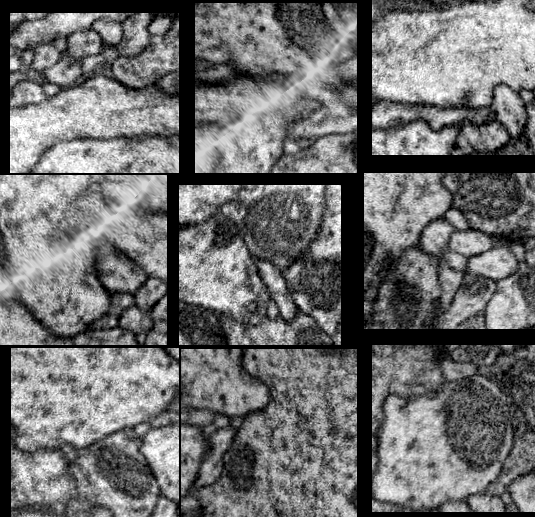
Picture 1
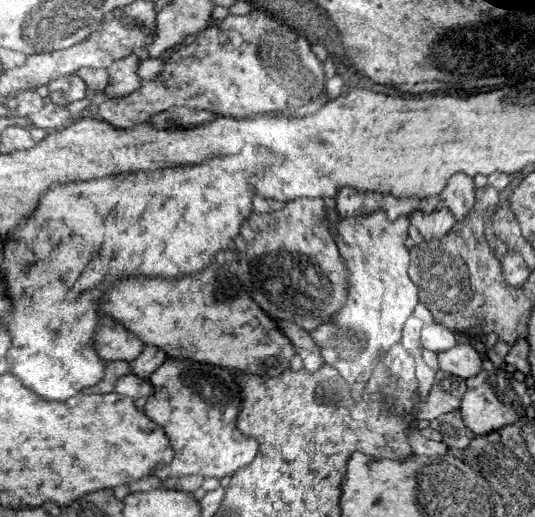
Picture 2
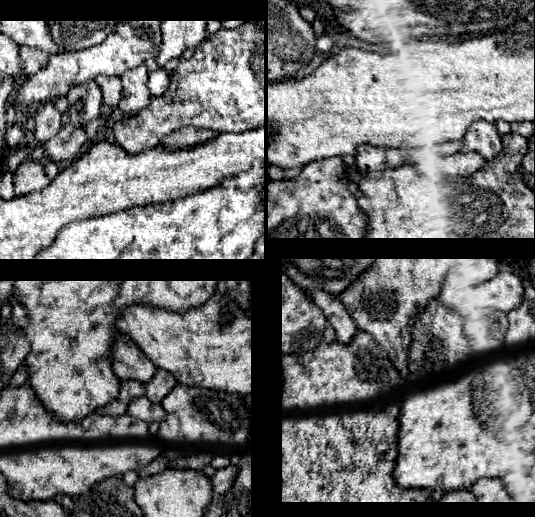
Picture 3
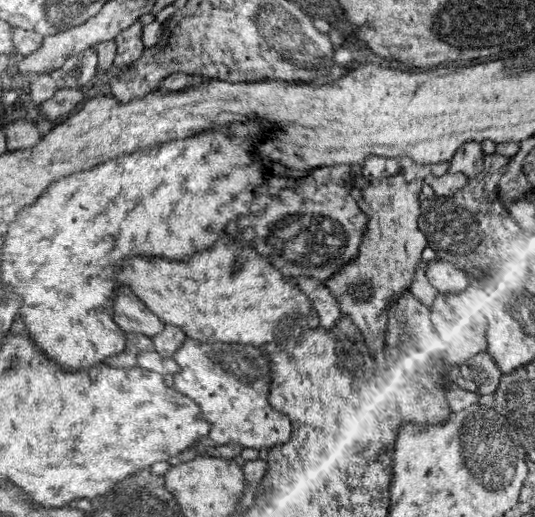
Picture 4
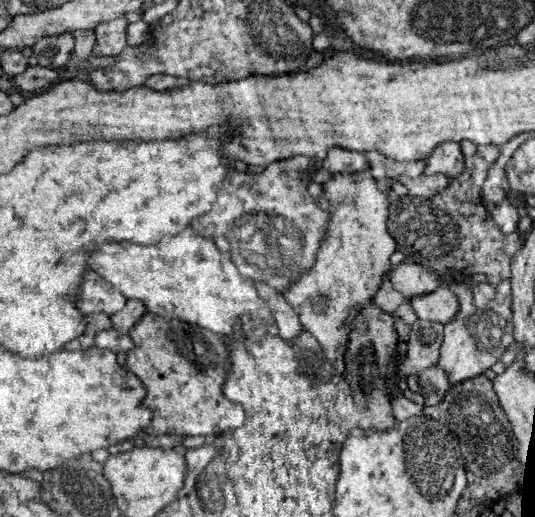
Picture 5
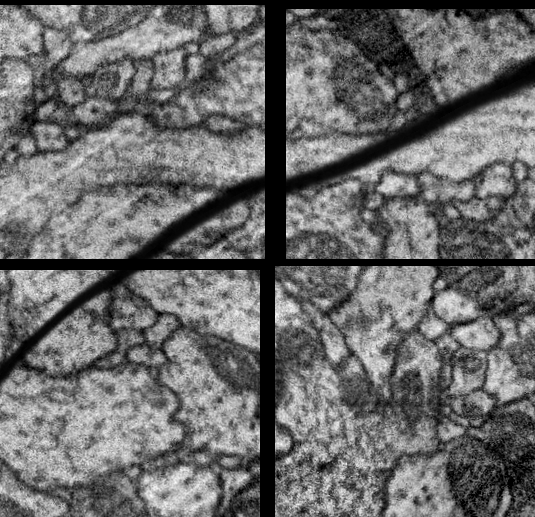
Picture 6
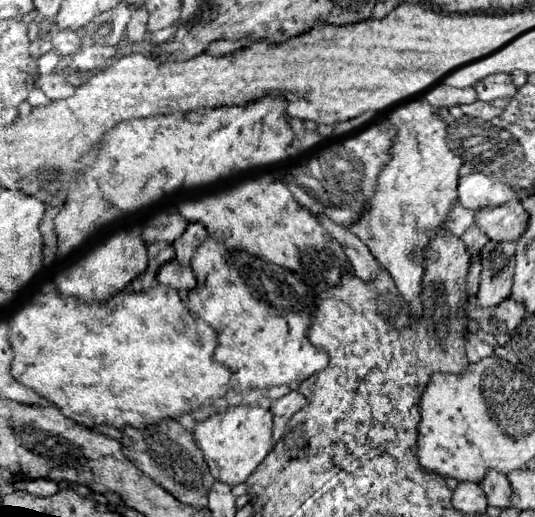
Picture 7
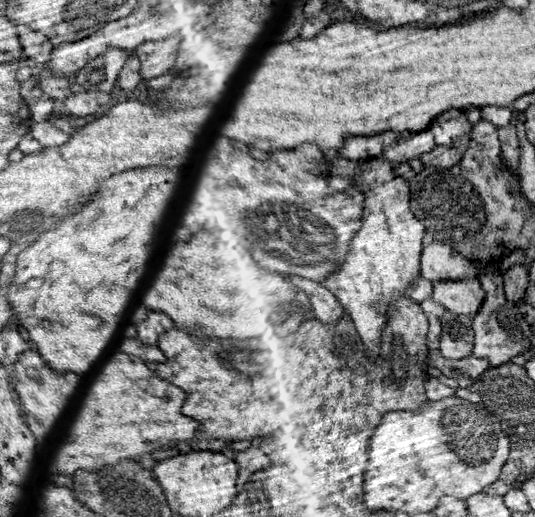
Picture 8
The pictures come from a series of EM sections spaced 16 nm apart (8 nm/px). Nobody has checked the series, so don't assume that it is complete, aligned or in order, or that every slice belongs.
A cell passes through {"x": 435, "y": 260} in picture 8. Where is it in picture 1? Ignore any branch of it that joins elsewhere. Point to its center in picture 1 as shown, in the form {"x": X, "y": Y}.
{"x": 471, "y": 244}

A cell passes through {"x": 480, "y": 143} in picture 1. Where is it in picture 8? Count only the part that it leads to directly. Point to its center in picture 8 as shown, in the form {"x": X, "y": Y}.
{"x": 440, "y": 157}

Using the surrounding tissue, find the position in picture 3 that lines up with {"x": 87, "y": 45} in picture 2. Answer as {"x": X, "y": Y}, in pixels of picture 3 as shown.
{"x": 104, "y": 48}

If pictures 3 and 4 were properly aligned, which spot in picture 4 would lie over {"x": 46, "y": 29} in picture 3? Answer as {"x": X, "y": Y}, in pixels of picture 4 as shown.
{"x": 42, "y": 13}

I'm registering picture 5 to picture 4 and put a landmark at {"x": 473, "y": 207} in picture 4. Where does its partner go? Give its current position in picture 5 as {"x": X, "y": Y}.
{"x": 454, "y": 211}

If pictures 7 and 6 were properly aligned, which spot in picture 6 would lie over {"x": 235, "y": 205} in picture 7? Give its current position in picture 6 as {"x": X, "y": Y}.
{"x": 210, "y": 299}

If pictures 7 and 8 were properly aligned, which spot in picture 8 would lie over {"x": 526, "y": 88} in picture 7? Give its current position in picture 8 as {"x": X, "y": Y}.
{"x": 483, "y": 126}

